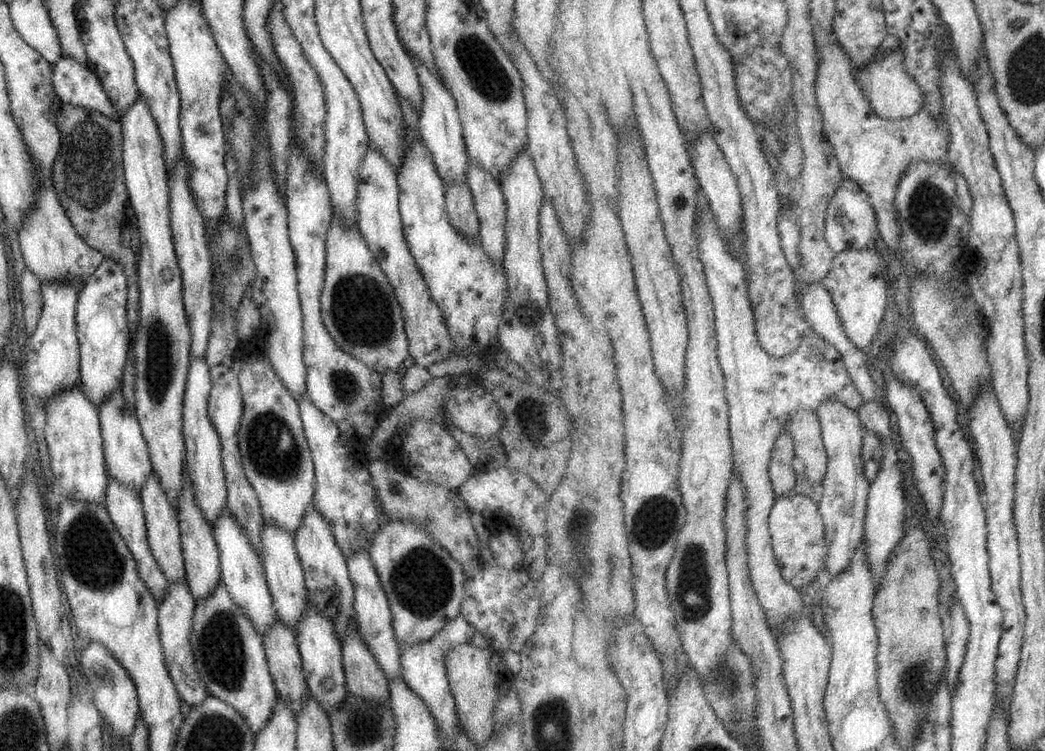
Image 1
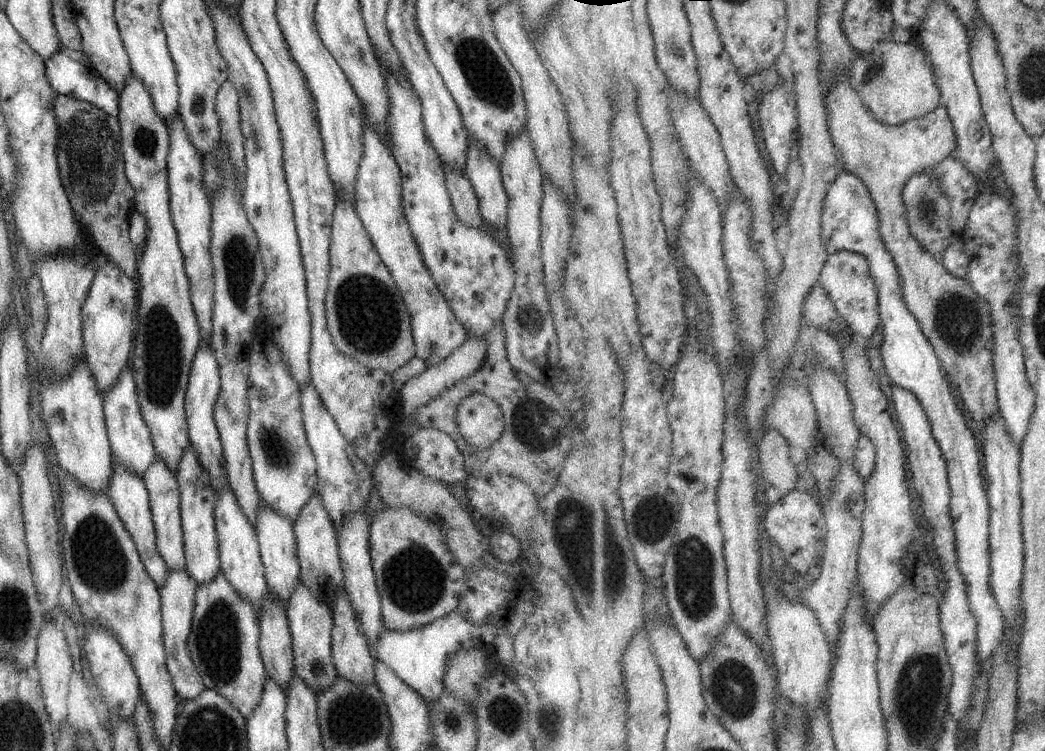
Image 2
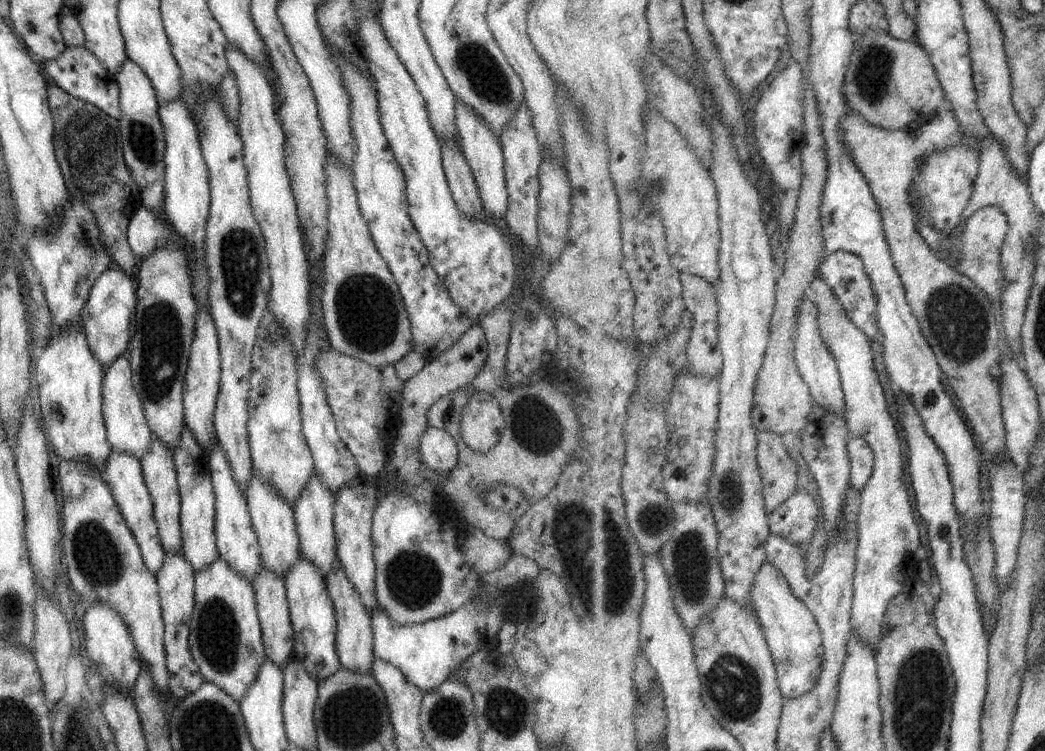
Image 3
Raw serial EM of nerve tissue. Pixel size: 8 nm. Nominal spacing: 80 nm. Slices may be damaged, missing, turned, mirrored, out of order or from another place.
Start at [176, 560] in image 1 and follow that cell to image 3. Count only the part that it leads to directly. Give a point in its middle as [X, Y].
[158, 468]

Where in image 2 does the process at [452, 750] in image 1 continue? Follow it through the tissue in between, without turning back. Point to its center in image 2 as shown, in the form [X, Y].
[418, 658]

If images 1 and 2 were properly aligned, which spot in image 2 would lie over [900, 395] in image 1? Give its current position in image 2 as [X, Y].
[899, 387]

